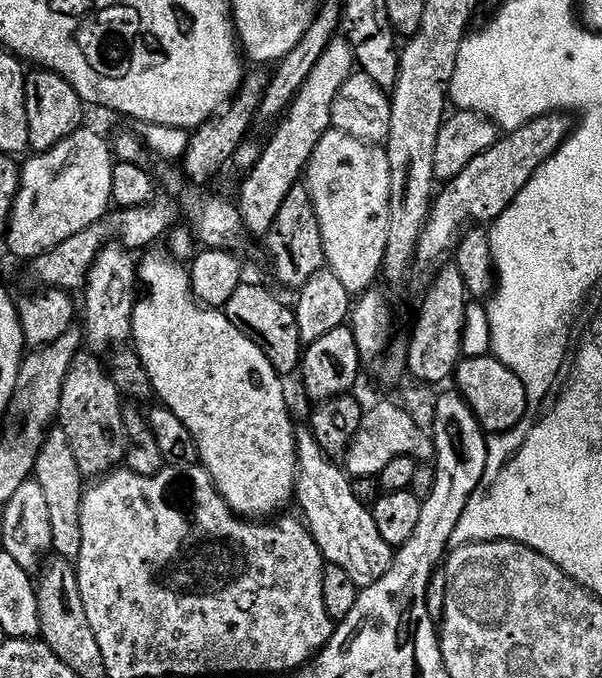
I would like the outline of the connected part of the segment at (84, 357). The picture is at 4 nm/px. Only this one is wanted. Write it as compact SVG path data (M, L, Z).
M92 352L77 355L65 379L58 415L59 421L65 424L68 436L72 438L80 471L88 476L105 475L119 467L127 459L130 447L123 393L115 385L107 365L105 368L100 359Z

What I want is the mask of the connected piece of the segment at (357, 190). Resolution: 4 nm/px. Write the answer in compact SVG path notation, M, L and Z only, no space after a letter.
M331 130L318 142L317 149L313 152L306 171L306 182L320 218L327 267L336 272L338 278L342 278L348 292L363 294L369 291L375 285L372 283L381 279L386 242L390 242L394 177L387 151L375 143Z

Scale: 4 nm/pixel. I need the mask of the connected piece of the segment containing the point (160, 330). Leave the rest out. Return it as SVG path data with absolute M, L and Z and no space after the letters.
M152 250L147 253L145 260L139 261L139 283L148 287L148 293L141 295L136 302L133 312L133 328L131 339L134 341L135 349L140 353L141 360L148 370L155 395L164 399L163 405L177 414L186 427L192 431L196 439L199 459L203 467L212 473L212 479L216 482L228 504L233 511L246 518L272 518L280 512L288 503L293 503L294 493L298 488L298 473L300 471L300 457L298 455L298 428L292 425L292 416L288 413L288 396L284 393L284 384L281 373L276 371L272 359L268 357L267 351L241 325L237 324L227 311L219 308L207 307L197 299L196 293L192 291L192 274L183 263L167 251L156 252Z

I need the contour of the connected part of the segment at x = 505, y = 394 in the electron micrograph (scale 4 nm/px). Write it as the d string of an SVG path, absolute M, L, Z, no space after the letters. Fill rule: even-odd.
M493 355L465 357L455 375L459 391L468 399L486 432L508 432L523 423L528 413L528 388L510 367Z

